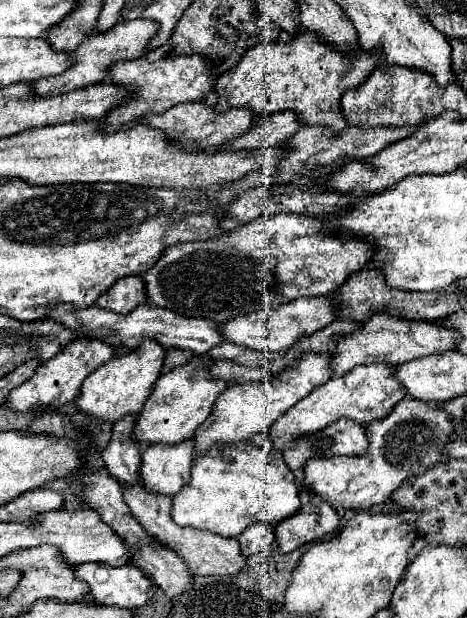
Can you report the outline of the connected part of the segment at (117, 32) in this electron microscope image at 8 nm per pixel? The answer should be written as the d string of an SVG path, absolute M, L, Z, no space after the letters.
M133 19L133 21L119 21L105 35L87 37L87 41L83 45L79 45L79 49L73 51L73 65L61 75L47 77L43 81L33 83L33 93L45 95L45 97L55 97L57 93L63 93L63 91L75 91L75 89L83 89L87 85L99 83L107 75L107 69L111 65L115 65L117 61L143 57L147 43L155 35L155 31L157 31L157 23L147 21L147 19Z

